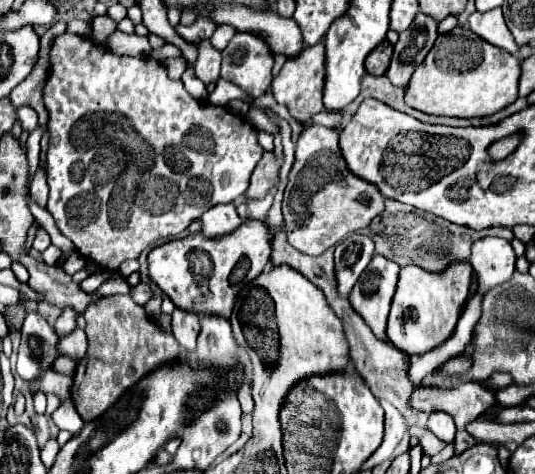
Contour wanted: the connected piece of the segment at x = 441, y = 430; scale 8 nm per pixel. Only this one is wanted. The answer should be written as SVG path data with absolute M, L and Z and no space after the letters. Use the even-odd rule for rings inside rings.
M431 413L427 421L427 429L445 443L453 443L455 439L455 423L447 413Z

